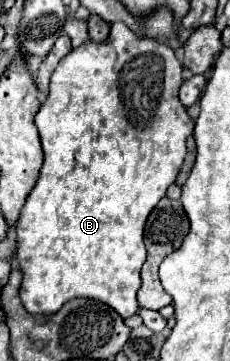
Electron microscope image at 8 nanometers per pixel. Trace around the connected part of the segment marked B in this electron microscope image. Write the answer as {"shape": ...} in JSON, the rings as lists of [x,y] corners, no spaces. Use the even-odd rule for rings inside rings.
{"shape":[[[113,23],[110,28],[108,44],[92,44],[86,42],[84,46],[72,50],[54,70],[50,80],[50,94],[46,102],[40,106],[36,114],[36,126],[40,132],[40,144],[44,152],[44,162],[38,174],[38,180],[34,188],[30,190],[24,208],[20,210],[18,222],[16,222],[16,262],[22,270],[22,284],[20,284],[20,298],[24,308],[34,316],[50,316],[58,312],[68,300],[72,298],[92,298],[98,302],[108,304],[114,308],[122,318],[128,318],[138,312],[136,292],[142,284],[140,280],[140,268],[146,260],[146,246],[144,244],[144,224],[152,208],[158,204],[158,200],[166,194],[166,188],[176,180],[178,170],[186,156],[186,138],[194,130],[194,120],[188,116],[186,108],[182,106],[178,98],[178,90],[182,86],[182,64],[176,58],[174,50],[166,44],[152,42],[152,40],[138,40],[138,36],[126,28],[123,23]]]}

